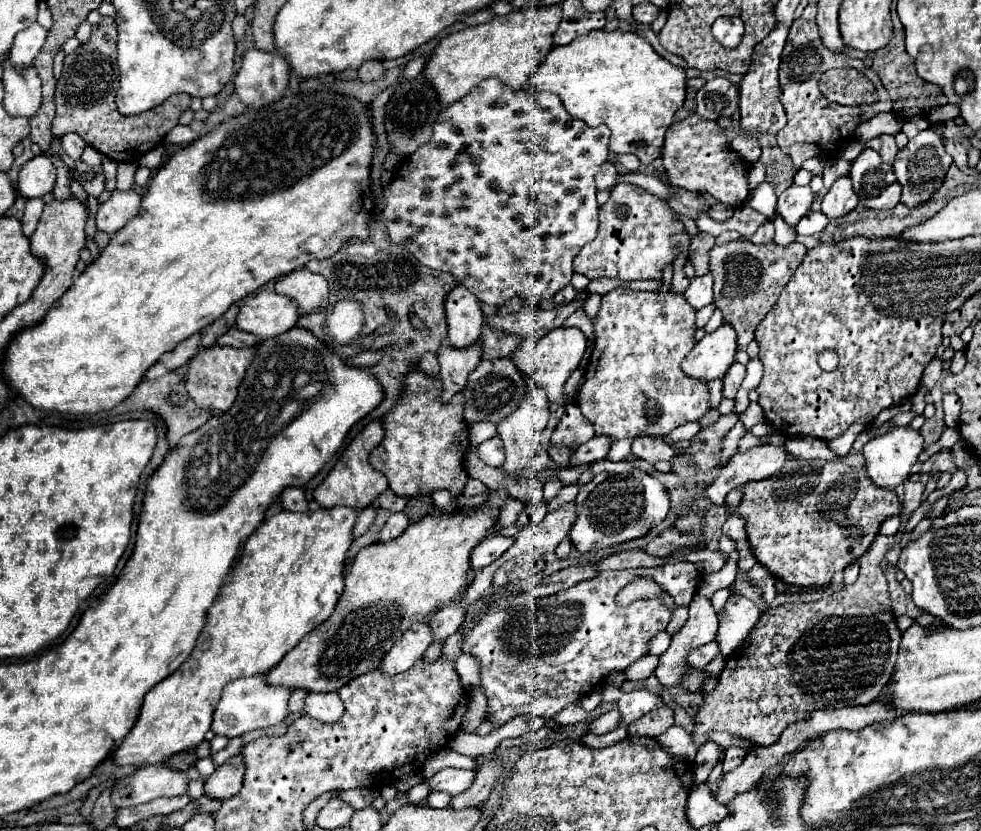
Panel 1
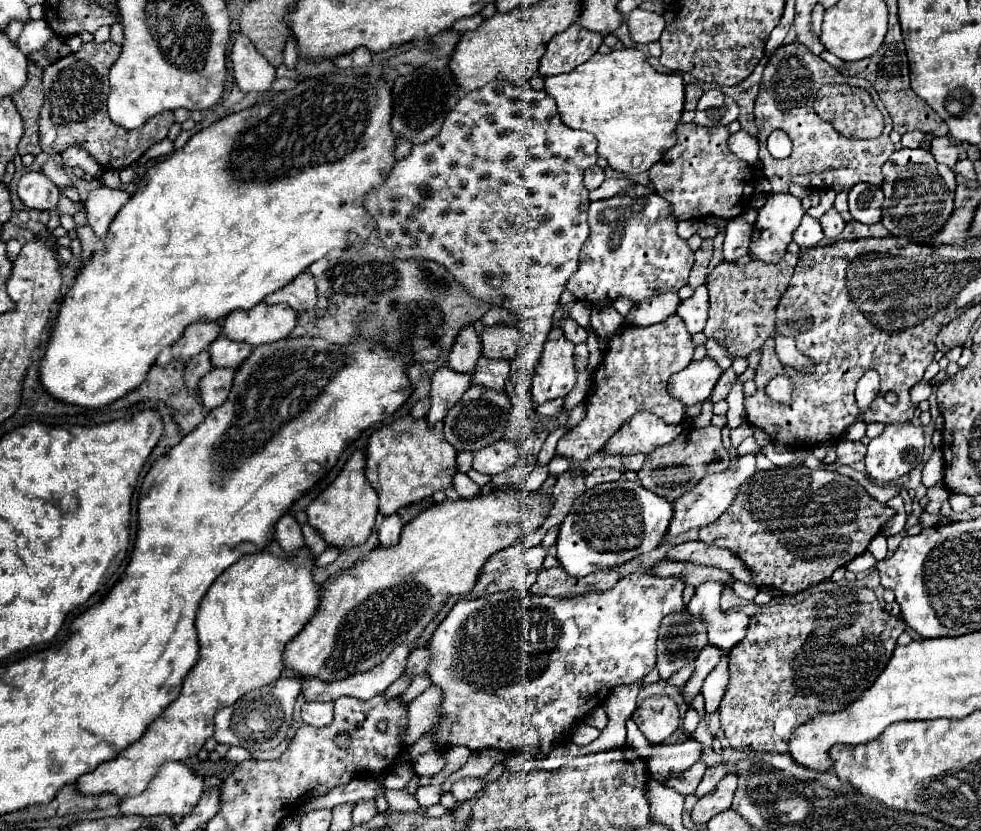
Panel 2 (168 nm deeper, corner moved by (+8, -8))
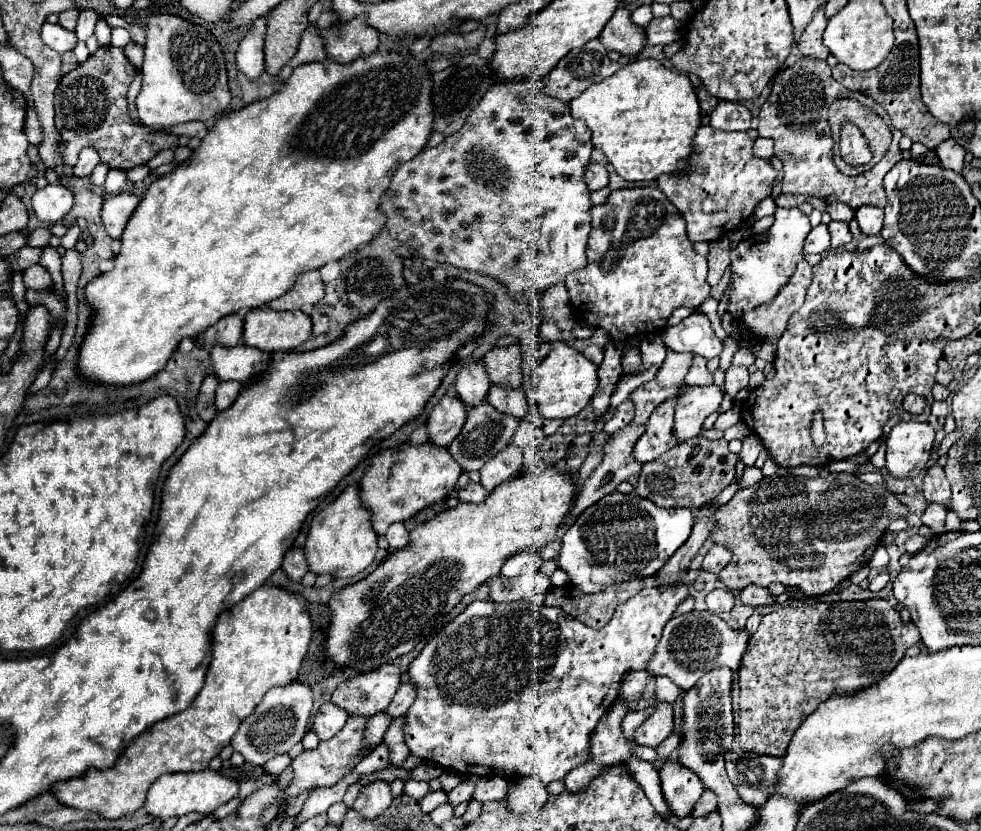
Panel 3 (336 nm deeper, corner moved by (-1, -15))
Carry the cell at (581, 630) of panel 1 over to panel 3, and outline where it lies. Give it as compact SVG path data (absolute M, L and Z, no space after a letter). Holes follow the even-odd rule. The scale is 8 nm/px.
M647 584L637 596L629 598L625 604L619 604L611 622L603 626L601 630L593 630L579 620L573 620L571 616L565 616L561 608L549 608L549 606L531 606L531 602L519 600L519 602L509 602L509 604L497 604L491 600L485 602L471 602L457 618L453 618L437 636L433 636L425 648L419 652L419 656L409 664L409 682L417 686L417 698L411 704L409 712L405 712L405 744L411 750L413 756L423 758L427 762L439 764L441 768L453 770L455 774L461 776L487 776L487 774L497 774L503 778L515 778L515 776L537 776L545 786L553 780L565 780L565 776L585 764L591 758L591 732L597 726L599 718L613 706L621 678L623 674L631 670L645 670L645 664L651 660L651 654L661 638L663 626L667 620L673 616L675 608L687 598L687 586L677 584L677 586L655 586Z

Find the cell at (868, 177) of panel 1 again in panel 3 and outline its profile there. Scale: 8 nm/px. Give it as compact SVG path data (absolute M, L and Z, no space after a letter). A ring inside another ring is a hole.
M861 206L855 210L855 218L865 236L877 236L883 228L883 210L877 206Z

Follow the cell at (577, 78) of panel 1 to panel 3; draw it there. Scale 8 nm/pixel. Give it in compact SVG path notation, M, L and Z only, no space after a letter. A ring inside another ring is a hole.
M635 60L635 62L631 62L631 64L623 66L623 68L619 68L619 72L615 72L613 76L609 76L609 78L597 82L597 84L593 84L593 86L589 86L581 96L577 96L577 98L571 100L571 114L573 114L575 118L585 120L585 124L587 124L587 126L591 128L591 132L593 132L593 146L595 146L597 150L601 150L601 152L607 156L609 164L611 164L611 166L615 168L615 172L617 172L621 178L625 178L625 180L655 180L655 178L659 178L661 174L679 174L679 172L683 172L683 170L687 168L687 162L681 162L681 160L689 160L689 156L693 154L693 138L695 138L697 128L701 126L701 108L699 108L699 100L697 100L697 94L695 94L695 88L693 88L689 76L687 76L687 74L681 74L681 72L667 70L667 68L665 68L661 62L657 62L657 60Z

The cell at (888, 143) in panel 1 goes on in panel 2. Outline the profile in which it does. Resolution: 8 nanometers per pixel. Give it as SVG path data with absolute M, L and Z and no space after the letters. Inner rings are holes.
M798 41L780 47L768 59L754 115L758 125L760 163L766 179L770 181L772 193L788 193L788 187L792 183L812 189L834 189L834 191L848 191L852 185L862 181L872 185L882 185L882 165L894 153L894 145L888 139L888 133L892 131L892 119L886 113L884 103L880 101L876 89L866 79L842 77L842 73L838 73L830 63L826 63L822 57L814 53L808 53L808 49ZM824 83L850 83L864 87L884 113L884 123L886 123L884 133L868 141L858 141L854 137L844 137L842 133L836 133L836 129L832 129L832 125L820 119L812 109L816 93ZM774 129L786 131L786 135L794 145L788 159L774 159L766 149L766 139Z

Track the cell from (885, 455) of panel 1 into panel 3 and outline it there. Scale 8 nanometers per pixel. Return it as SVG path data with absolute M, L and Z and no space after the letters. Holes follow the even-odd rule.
M899 422L885 438L887 470L899 478L915 478L929 460L935 430L929 422Z

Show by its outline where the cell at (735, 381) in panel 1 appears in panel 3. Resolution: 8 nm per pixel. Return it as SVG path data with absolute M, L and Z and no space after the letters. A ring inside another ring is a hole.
M731 366L725 374L725 392L731 398L735 398L737 392L747 386L747 382L749 382L749 370L745 366L739 366L739 368Z

